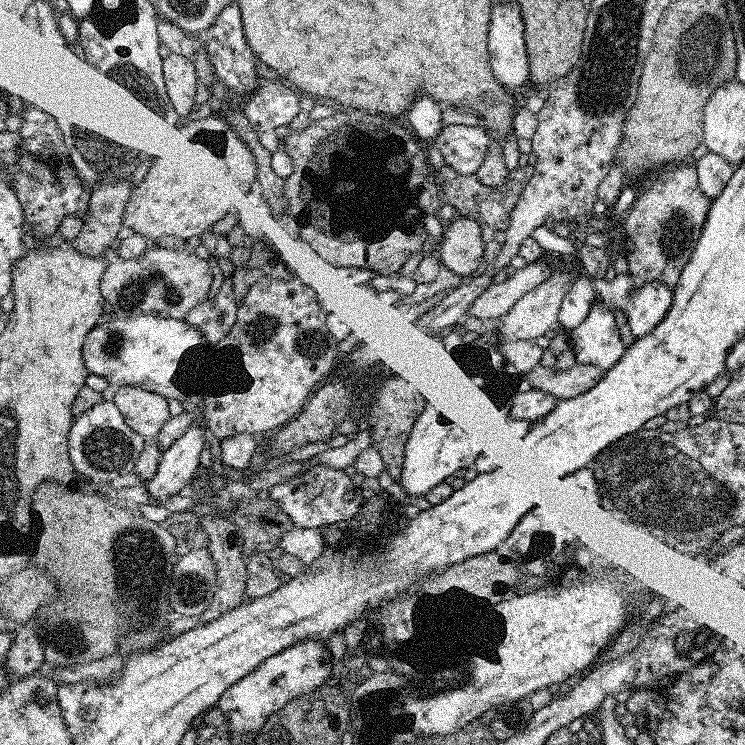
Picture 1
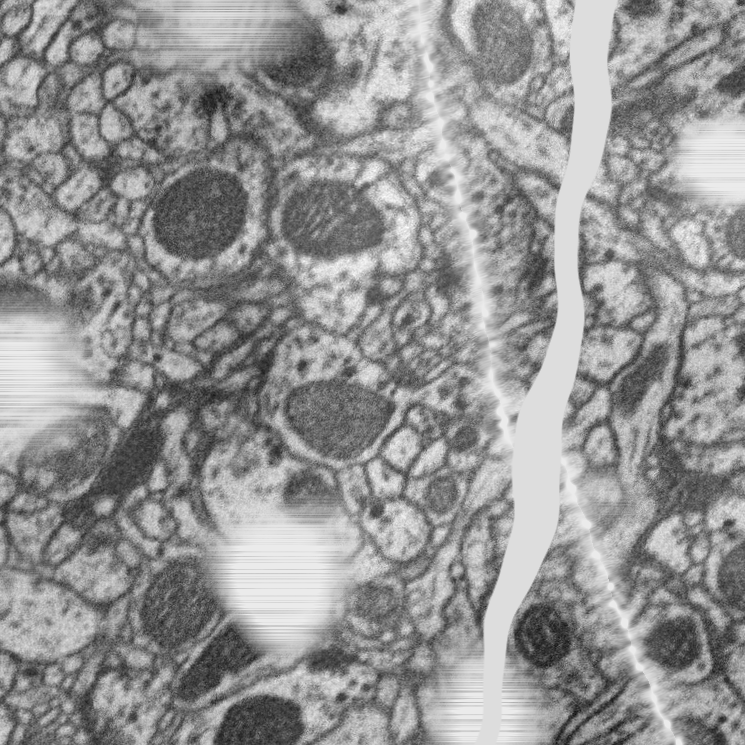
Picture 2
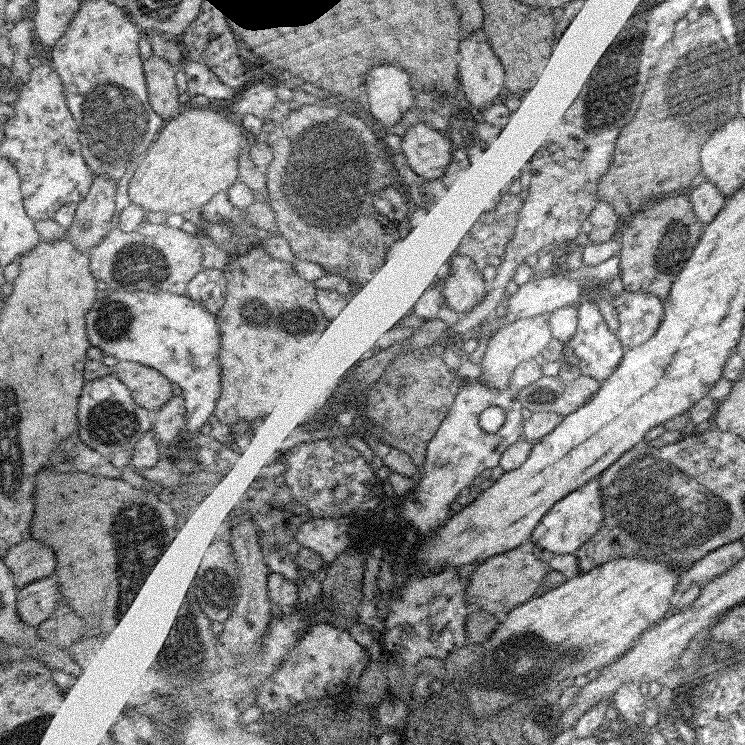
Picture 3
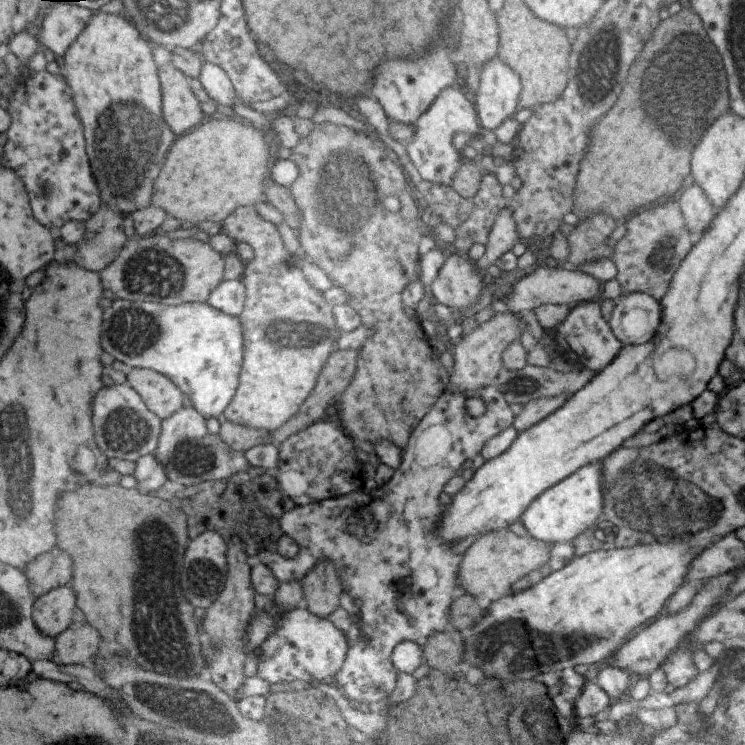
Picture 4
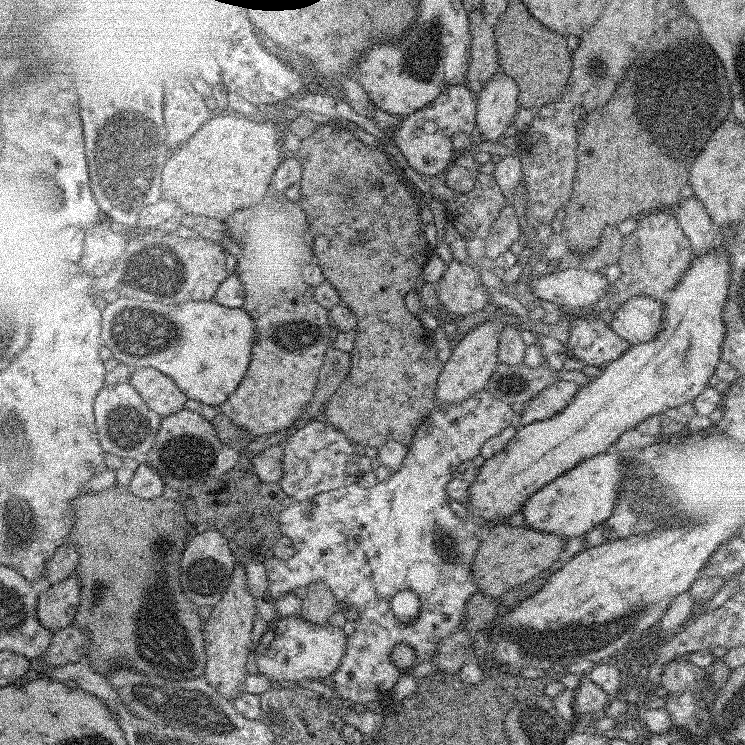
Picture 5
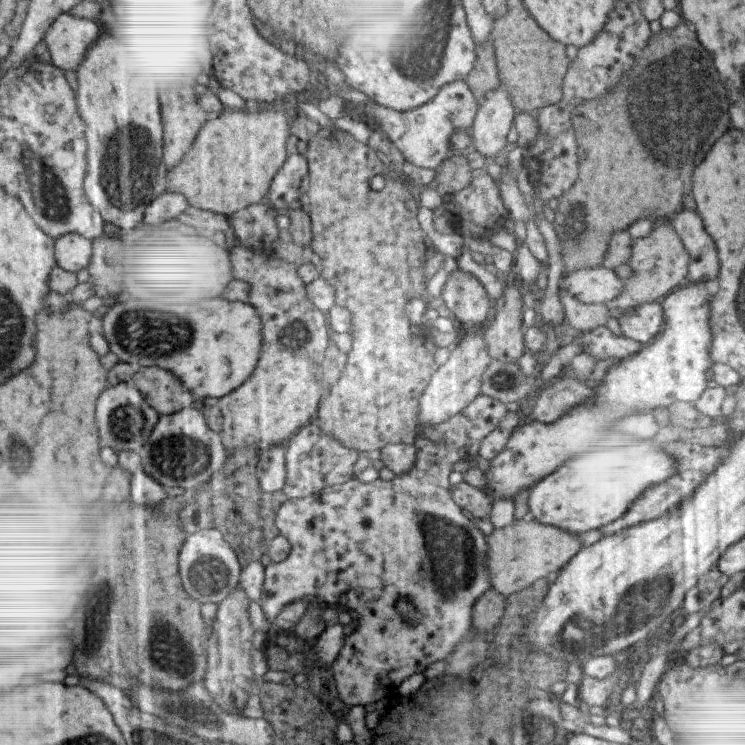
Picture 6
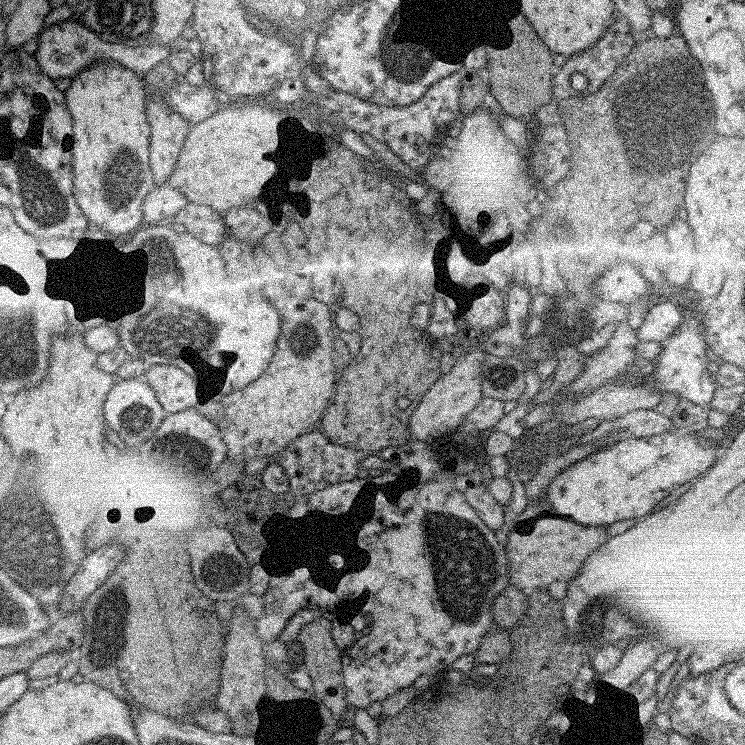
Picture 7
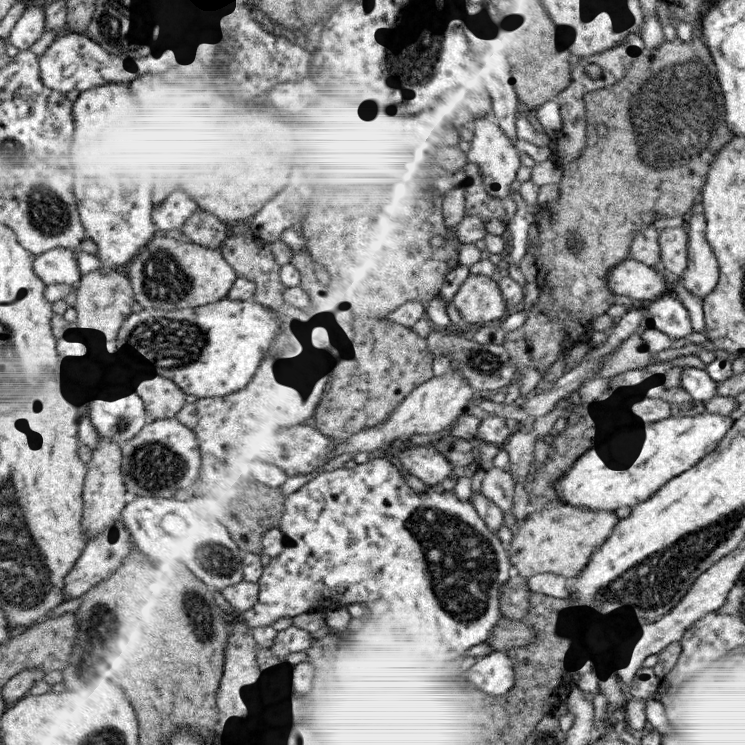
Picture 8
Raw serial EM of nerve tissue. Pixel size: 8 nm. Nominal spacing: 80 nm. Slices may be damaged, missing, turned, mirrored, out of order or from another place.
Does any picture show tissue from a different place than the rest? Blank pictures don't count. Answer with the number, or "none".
2

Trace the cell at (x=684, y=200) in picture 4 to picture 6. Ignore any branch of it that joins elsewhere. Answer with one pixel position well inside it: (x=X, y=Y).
(x=703, y=264)

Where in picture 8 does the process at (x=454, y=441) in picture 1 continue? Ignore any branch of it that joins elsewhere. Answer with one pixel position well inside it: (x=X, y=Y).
(x=431, y=572)

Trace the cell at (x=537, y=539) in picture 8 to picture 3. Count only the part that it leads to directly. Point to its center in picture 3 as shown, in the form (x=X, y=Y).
(x=500, y=583)

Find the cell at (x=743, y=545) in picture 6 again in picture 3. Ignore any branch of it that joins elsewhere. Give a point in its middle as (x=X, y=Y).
(x=721, y=559)

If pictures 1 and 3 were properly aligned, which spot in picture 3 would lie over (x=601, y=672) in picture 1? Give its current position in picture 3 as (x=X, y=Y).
(x=623, y=658)

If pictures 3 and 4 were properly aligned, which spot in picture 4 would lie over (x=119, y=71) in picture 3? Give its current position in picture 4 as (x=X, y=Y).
(x=129, y=79)

